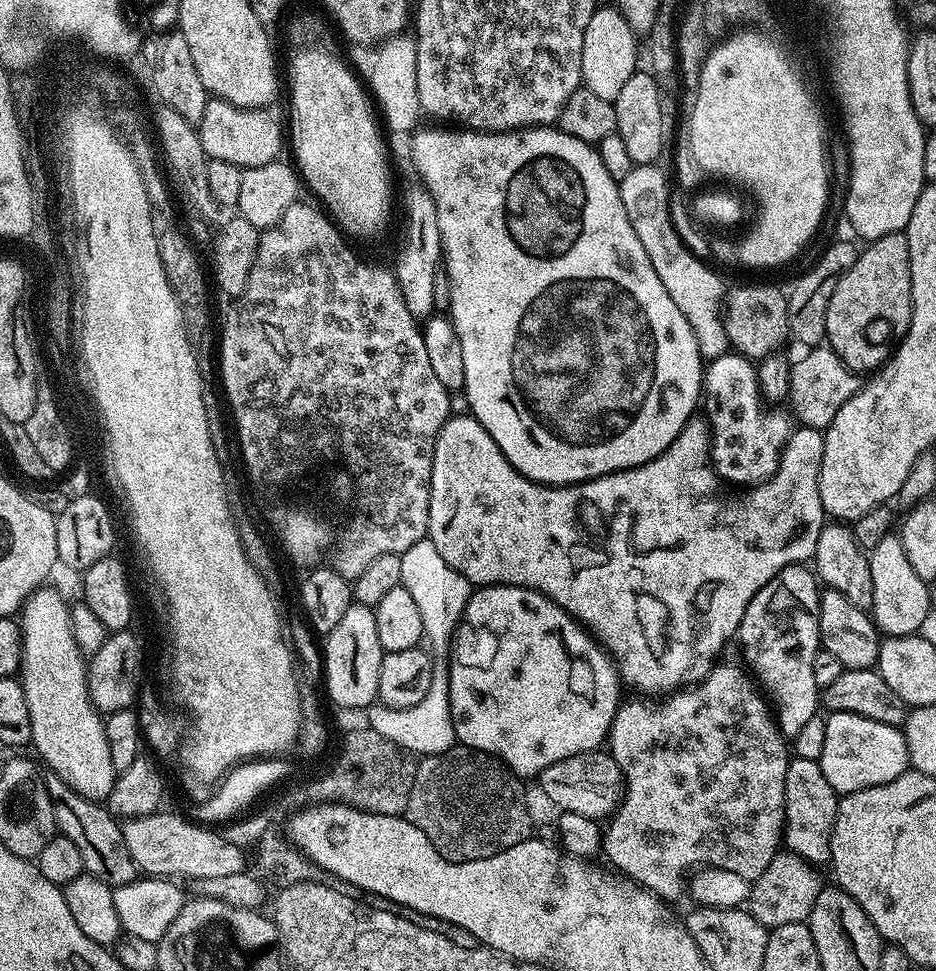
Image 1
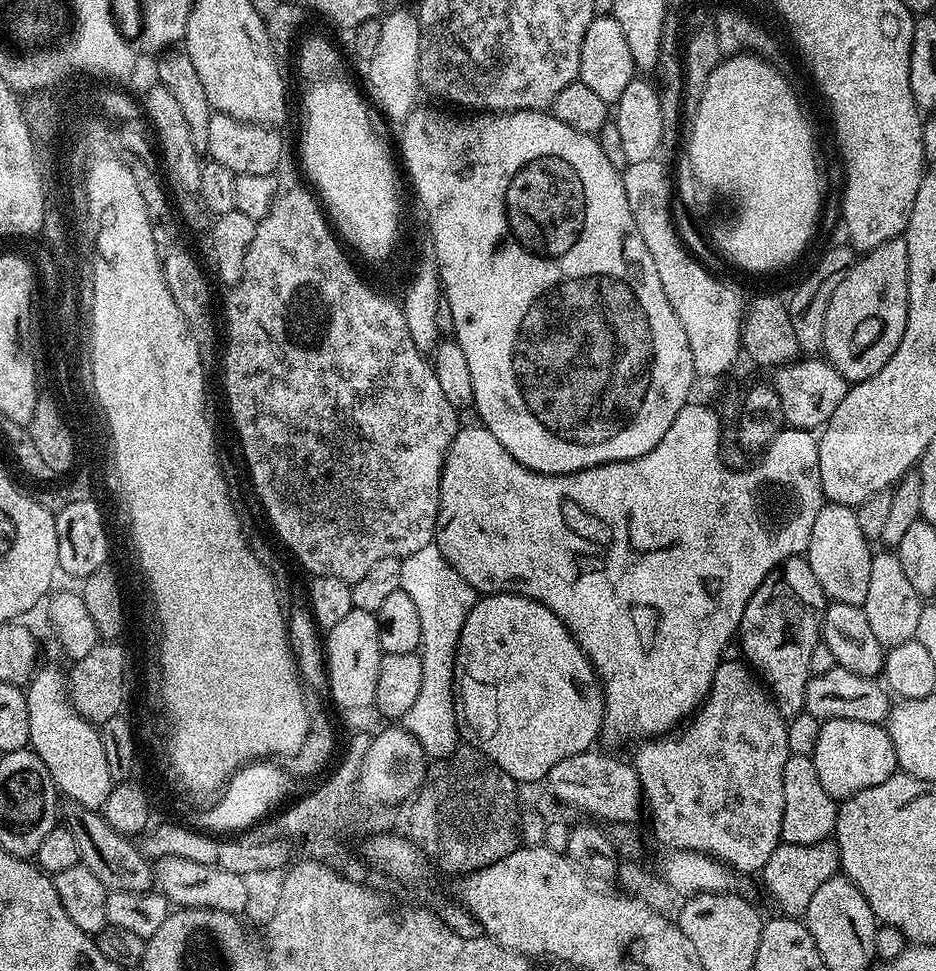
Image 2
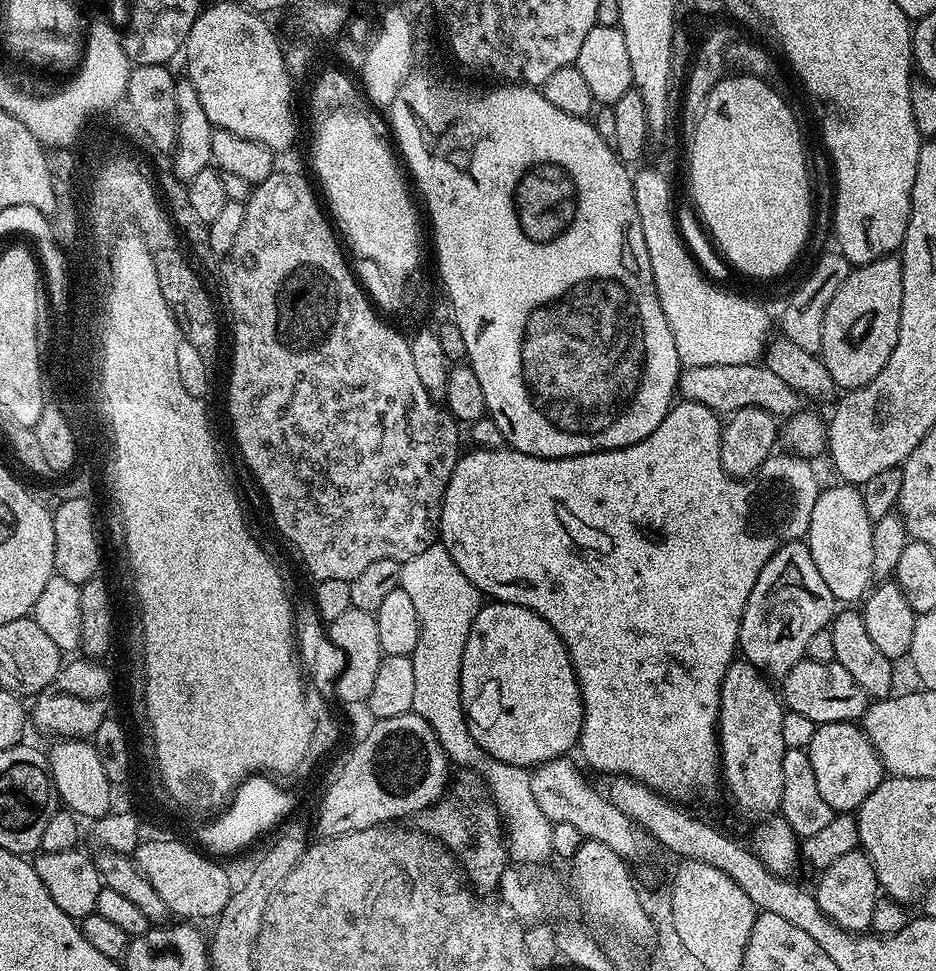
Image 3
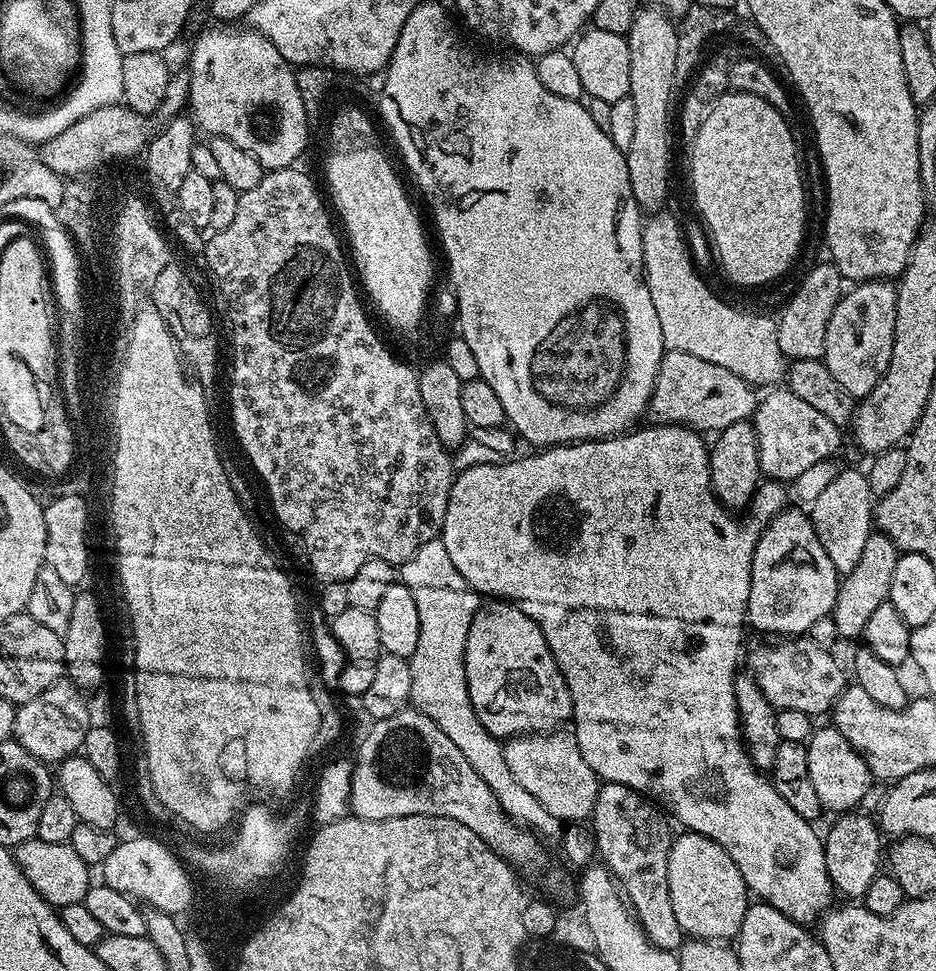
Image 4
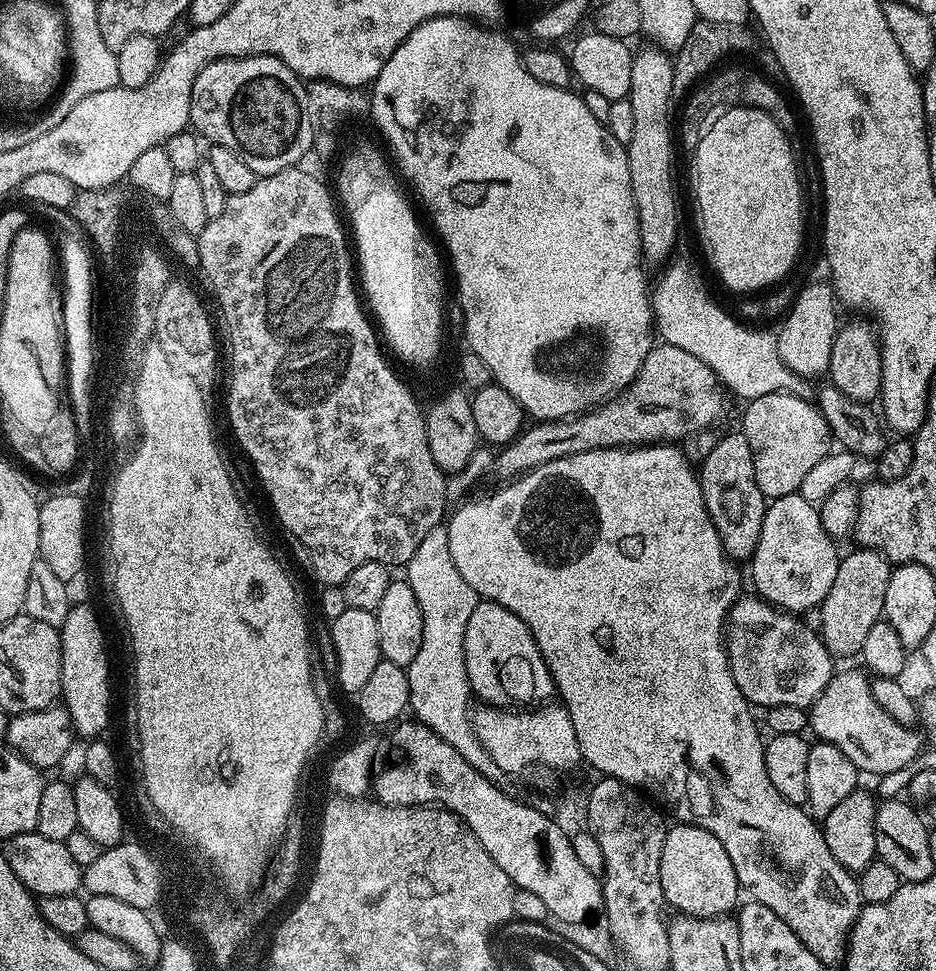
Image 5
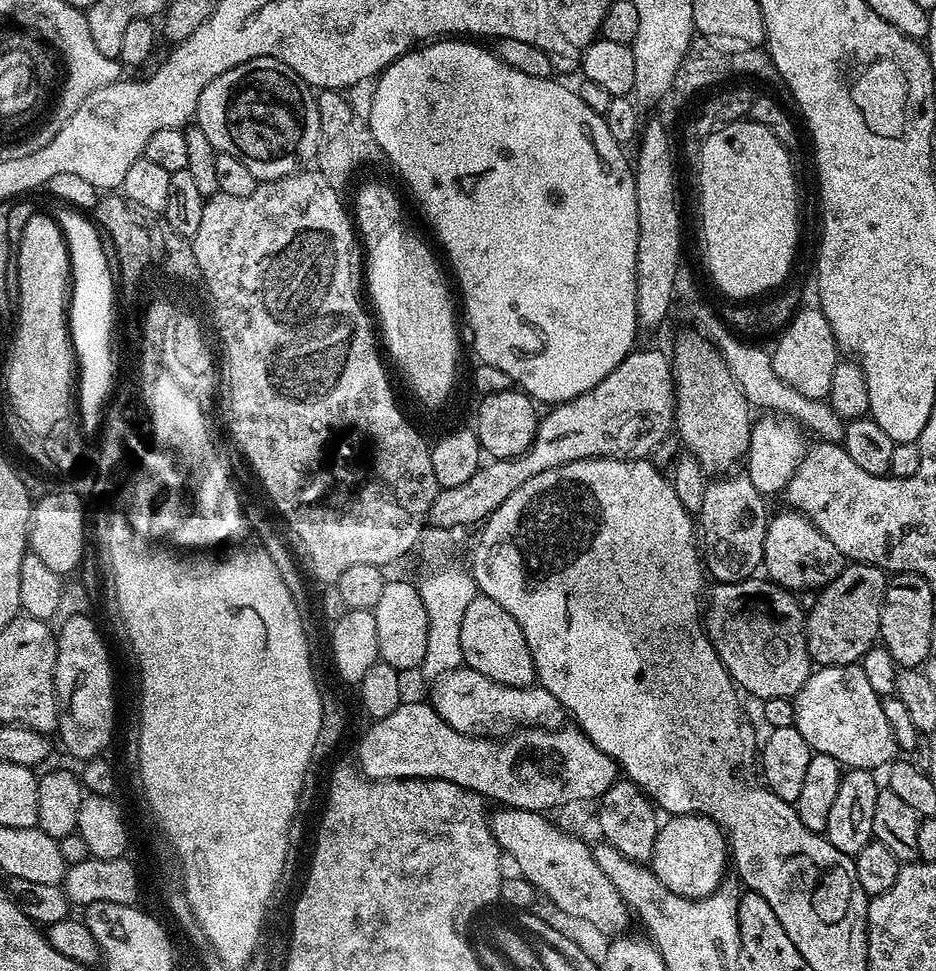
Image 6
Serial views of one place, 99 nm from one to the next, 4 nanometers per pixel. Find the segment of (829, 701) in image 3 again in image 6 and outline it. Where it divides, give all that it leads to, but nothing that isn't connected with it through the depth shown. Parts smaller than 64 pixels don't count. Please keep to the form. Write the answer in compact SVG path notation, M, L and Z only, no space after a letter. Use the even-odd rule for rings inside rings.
M767 578L739 580L733 584L716 582L706 592L702 623L708 640L724 669L732 675L732 683L745 693L757 696L760 702L795 697L814 671L804 637L806 612L792 596L795 595L789 589Z

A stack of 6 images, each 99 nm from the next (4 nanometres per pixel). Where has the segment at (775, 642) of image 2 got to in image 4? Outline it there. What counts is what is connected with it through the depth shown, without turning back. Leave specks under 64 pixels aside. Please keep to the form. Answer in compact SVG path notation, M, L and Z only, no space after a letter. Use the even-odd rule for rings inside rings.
M789 506L772 517L764 525L760 533L760 541L756 543L752 559L752 577L750 578L750 598L748 599L747 623L752 624L760 632L769 632L772 638L800 638L808 632L820 619L827 617L836 604L836 595L840 589L841 577L834 562L823 549L818 534L812 525L807 511L799 512L795 506Z

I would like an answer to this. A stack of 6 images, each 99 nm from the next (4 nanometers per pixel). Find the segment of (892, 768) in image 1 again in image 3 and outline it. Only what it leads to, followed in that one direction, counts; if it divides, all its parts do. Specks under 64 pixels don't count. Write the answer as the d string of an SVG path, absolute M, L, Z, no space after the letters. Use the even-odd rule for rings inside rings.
M843 720L821 724L806 750L810 766L814 768L814 779L823 800L831 806L833 813L855 813L870 794L886 778L884 764L874 750L870 738L859 723Z

